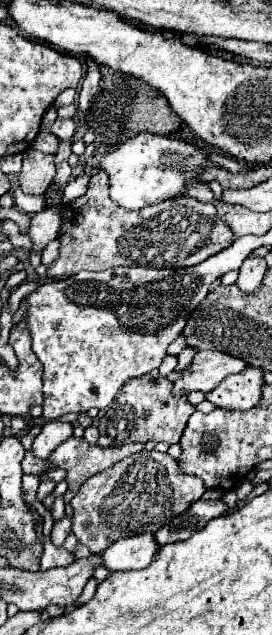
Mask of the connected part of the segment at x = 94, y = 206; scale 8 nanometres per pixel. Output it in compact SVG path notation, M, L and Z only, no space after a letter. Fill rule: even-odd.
M98 172L92 176L88 192L62 208L62 226L58 232L60 254L46 274L54 280L68 278L82 270L106 270L114 266L146 266L146 268L186 268L204 262L206 258L218 254L234 242L232 230L216 216L214 204L204 204L188 196L168 198L166 202L144 206L142 210L126 210L110 200L108 196L108 176Z

